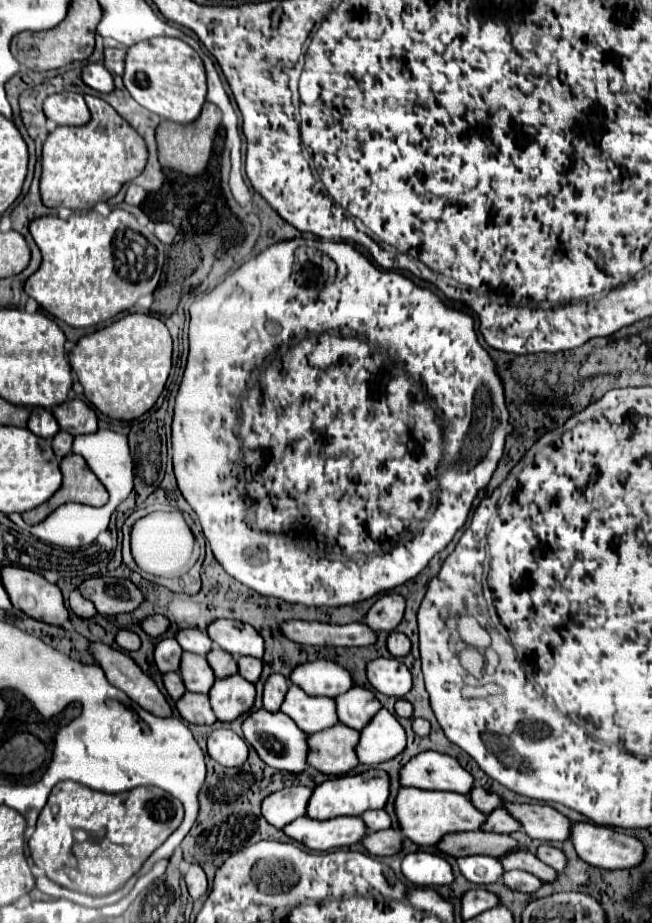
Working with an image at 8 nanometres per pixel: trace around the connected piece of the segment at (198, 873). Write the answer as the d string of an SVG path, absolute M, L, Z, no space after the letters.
M191 864L187 874L185 874L185 882L189 888L189 894L193 900L201 898L207 892L207 876L203 872L203 868L199 868L199 864Z

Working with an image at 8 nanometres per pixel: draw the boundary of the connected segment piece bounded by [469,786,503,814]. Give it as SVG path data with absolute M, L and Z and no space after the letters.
M479 786L471 790L469 798L471 798L471 802L475 802L475 808L479 808L483 814L491 814L495 808L499 808L503 804L497 794L487 792L487 790L479 788Z

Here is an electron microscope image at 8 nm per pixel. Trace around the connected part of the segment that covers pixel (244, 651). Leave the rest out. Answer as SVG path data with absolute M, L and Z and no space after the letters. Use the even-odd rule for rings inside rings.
M215 620L209 628L209 638L227 650L231 656L253 656L263 658L265 644L259 632L251 628L251 624L243 624L239 620Z

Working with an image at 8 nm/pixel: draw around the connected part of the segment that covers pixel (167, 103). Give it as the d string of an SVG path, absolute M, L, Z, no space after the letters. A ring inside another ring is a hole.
M151 38L127 50L125 88L149 112L171 122L193 122L205 104L205 66L197 52L179 38Z

